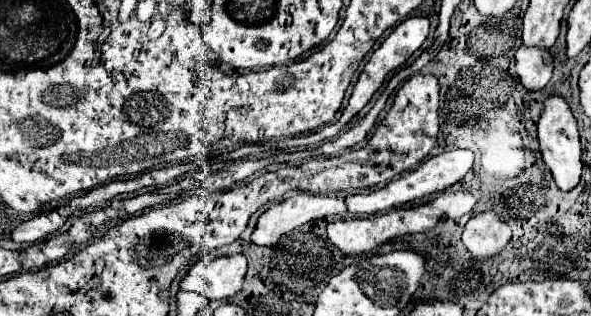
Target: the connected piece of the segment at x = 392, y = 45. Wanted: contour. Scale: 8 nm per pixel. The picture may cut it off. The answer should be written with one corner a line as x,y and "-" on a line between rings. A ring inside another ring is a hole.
409,17
409,19
405,19
403,23
399,23
399,25
391,31
391,35
381,43
381,47
371,55
369,63
367,63
365,69
361,71
361,75
359,75
359,79
357,79
357,83
355,83
355,87
353,87
353,93
351,93
351,97
349,97
349,103
347,103
347,107
343,109
341,119
339,119
337,123
327,125
327,127
323,127
321,131
313,133
313,143
321,143
321,141
325,141
325,139
333,139
333,137
339,133
339,129
345,127
345,125
369,103
369,99
375,95
375,91
383,85
385,77
387,77
391,71
395,71
397,67
405,65
405,61
423,45
423,41
427,39
427,33
429,33
429,19
425,19
425,17

